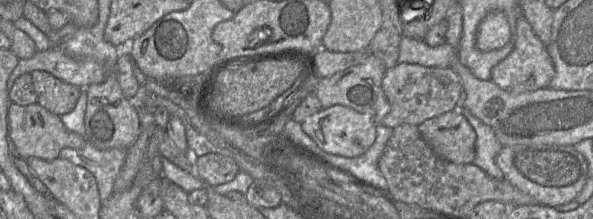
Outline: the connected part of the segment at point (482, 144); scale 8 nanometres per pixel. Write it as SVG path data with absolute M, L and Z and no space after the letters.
M465 109L459 111L466 117L476 132L476 155L473 164L490 177L502 180L503 173L496 164L496 157L503 147L493 129Z

